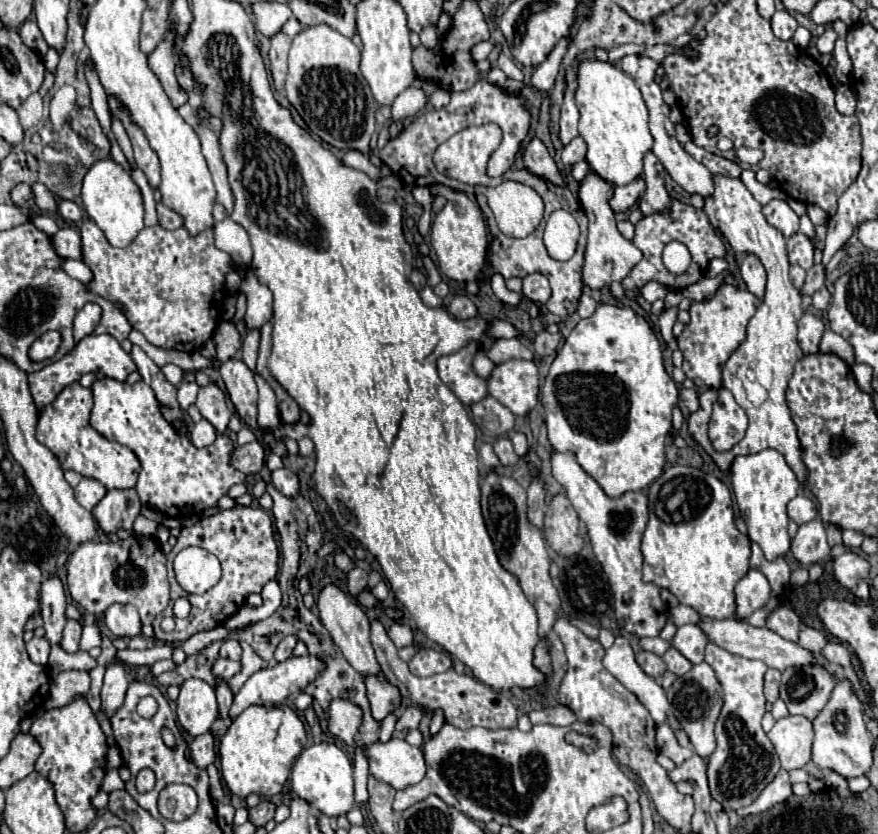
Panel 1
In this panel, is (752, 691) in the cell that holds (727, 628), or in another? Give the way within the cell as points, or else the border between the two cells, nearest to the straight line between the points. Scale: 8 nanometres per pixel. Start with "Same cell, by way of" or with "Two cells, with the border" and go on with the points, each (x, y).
Two cells, with the border (709, 642), (718, 645), (722, 649), (726, 649), (726, 651), (734, 655), (763, 661), (769, 668)

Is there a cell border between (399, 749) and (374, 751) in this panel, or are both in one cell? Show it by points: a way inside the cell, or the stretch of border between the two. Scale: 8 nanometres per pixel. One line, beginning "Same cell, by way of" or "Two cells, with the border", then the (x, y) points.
Same cell, by way of (387, 754)

